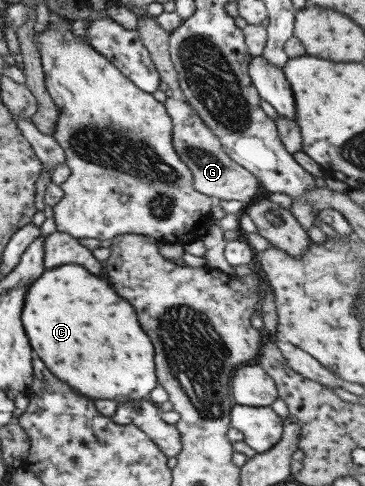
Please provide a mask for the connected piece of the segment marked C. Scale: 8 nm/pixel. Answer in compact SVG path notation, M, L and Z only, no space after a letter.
M77 264L44 269L43 274L25 289L20 321L32 353L37 354L49 373L87 398L123 403L145 398L157 386L153 372L153 348L137 324L135 312L111 290L105 280L89 274Z

